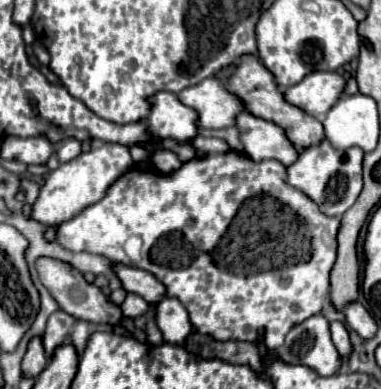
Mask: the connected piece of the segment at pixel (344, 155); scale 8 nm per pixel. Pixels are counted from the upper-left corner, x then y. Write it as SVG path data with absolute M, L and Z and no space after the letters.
M322 140L316 146L300 150L296 162L286 168L286 182L314 200L322 214L340 216L344 210L348 210L348 206L356 202L362 190L362 158L364 152L360 148L332 150L332 146L328 146L328 140Z

